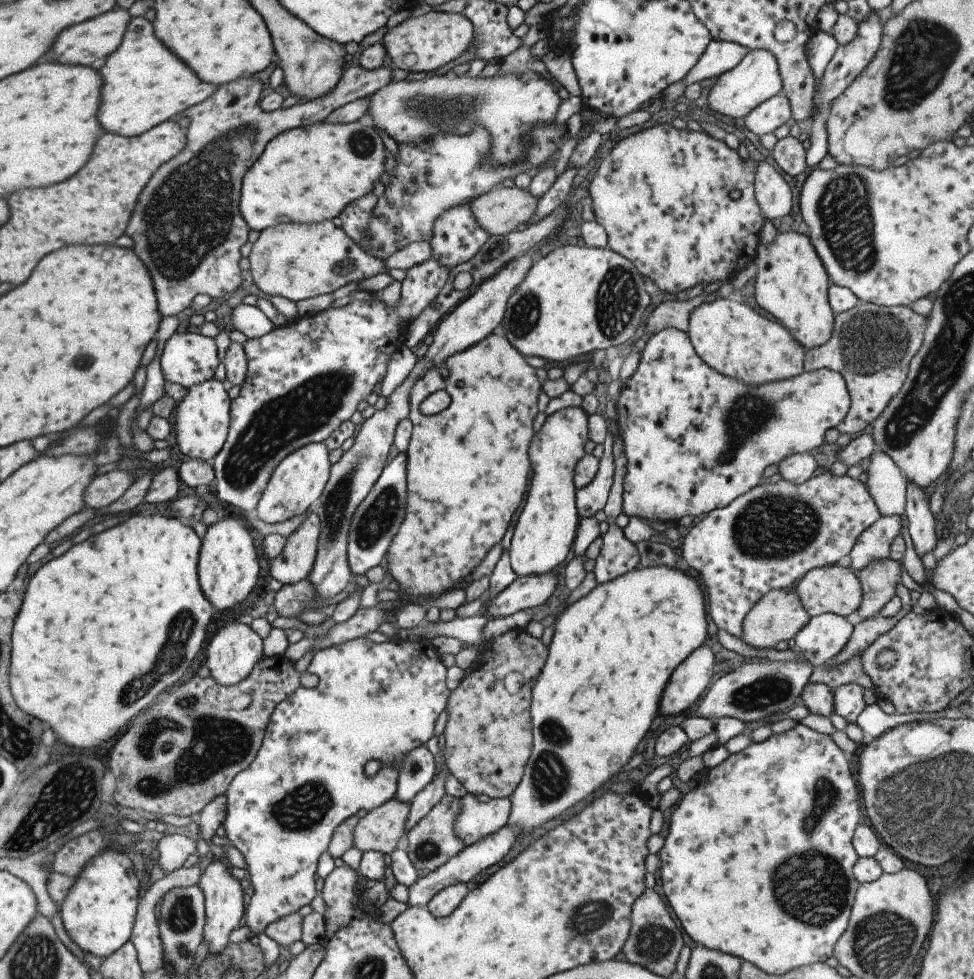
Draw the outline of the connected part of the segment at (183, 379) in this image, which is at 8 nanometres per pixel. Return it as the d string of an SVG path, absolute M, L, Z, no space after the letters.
M173 333L165 341L160 355L161 376L164 382L178 384L188 389L191 386L195 386L195 384L201 384L211 379L213 372L215 372L213 367L217 360L215 342L211 337L205 337L195 333Z

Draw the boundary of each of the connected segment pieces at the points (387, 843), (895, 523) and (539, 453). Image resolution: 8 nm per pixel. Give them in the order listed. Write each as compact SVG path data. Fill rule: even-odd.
M394 797L370 810L357 821L353 829L352 846L365 851L390 854L401 846L405 834L405 822L409 816L409 805Z
M879 516L870 524L849 551L848 568L855 572L873 560L888 558L891 541L899 535L901 519L901 516Z
M581 406L565 407L551 415L546 416L545 421L539 431L533 432L533 440L527 446L527 456L531 458L531 470L533 475L525 504L513 529L510 539L509 564L516 576L527 576L531 574L547 574L551 572L557 564L563 564L567 554L572 552L572 543L575 538L579 518L577 516L575 504L575 487L573 484L573 469L575 464L583 458L585 454L583 446L587 442L587 417L588 414Z

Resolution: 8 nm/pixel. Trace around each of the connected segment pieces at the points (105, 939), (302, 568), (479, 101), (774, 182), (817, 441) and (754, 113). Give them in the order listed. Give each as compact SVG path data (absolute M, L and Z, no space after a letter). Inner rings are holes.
M108 849L93 854L74 879L67 896L58 904L65 932L82 952L104 959L130 940L140 899L140 881L126 854Z
M307 513L303 522L287 536L281 552L270 562L269 574L282 585L305 580L313 568L319 519L314 513Z
M530 68L523 74L500 74L492 77L469 77L456 76L447 78L444 75L427 76L421 80L408 81L402 79L397 82L389 81L385 86L367 96L369 108L365 112L363 120L368 121L373 128L383 131L396 144L417 144L423 140L429 140L437 136L439 132L447 132L453 136L465 136L471 132L474 124L479 124L487 130L489 134L489 144L491 144L491 154L489 160L491 164L507 164L513 160L523 158L523 136L531 126L545 126L554 121L555 113L561 100L557 96L556 89L561 86L551 74L548 78L537 75Z
M767 162L754 169L754 198L760 213L767 220L781 219L791 210L791 188L783 176Z
M666 328L653 333L645 342L643 350L640 352L639 361L633 374L621 385L619 397L615 404L617 413L616 424L618 434L622 440L623 452L625 456L625 476L623 476L623 492L621 513L625 516L637 516L647 522L659 521L664 523L676 524L683 516L701 516L707 514L715 508L725 507L735 498L754 488L763 477L763 470L771 464L779 463L782 459L794 453L809 453L811 450L822 445L825 432L834 428L845 417L850 406L850 399L843 378L834 371L827 368L820 370L804 371L799 375L766 384L759 384L759 388L751 388L751 384L737 381L736 379L724 376L707 366L697 356L686 332ZM739 392L747 396L745 392L751 394L747 396L747 402L739 400Z
M776 96L765 100L751 110L740 124L758 137L773 131L790 119L790 105L785 96Z

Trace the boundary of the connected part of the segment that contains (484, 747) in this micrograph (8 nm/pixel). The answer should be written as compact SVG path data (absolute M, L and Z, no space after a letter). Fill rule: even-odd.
M523 628L508 629L489 640L481 654L477 654L469 672L464 673L459 686L450 691L443 712L447 712L444 736L444 764L467 793L485 794L490 799L508 798L522 777L532 746L530 721L530 692L547 656L547 647L531 637Z

